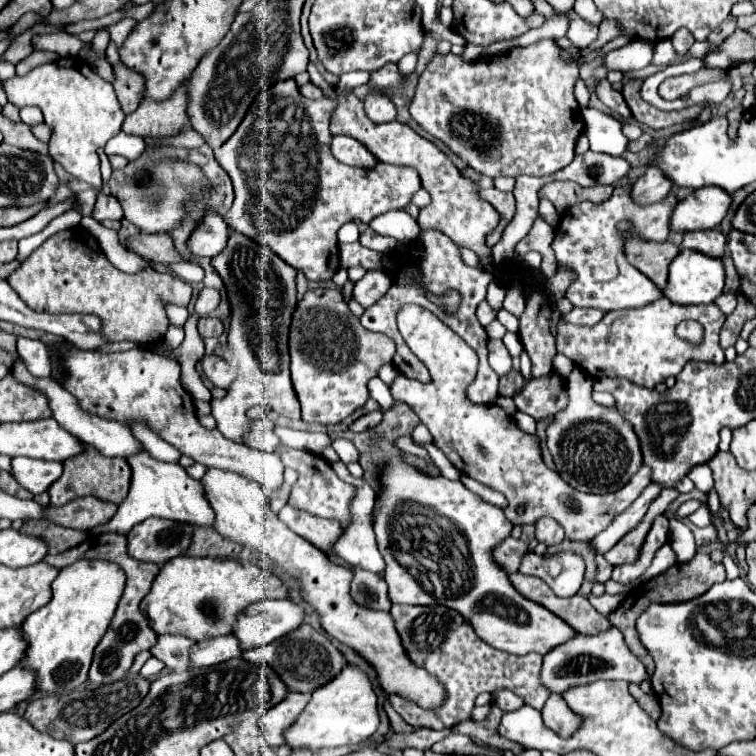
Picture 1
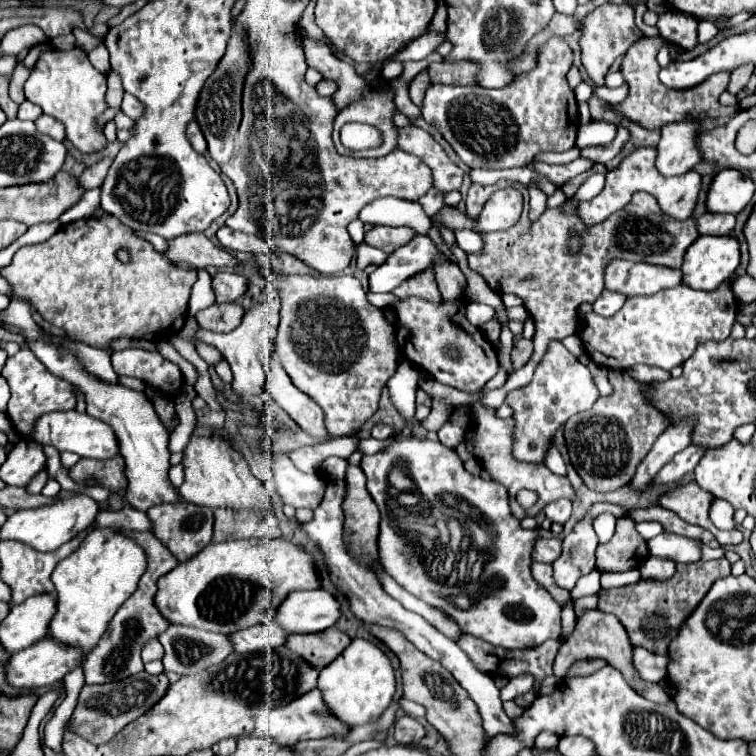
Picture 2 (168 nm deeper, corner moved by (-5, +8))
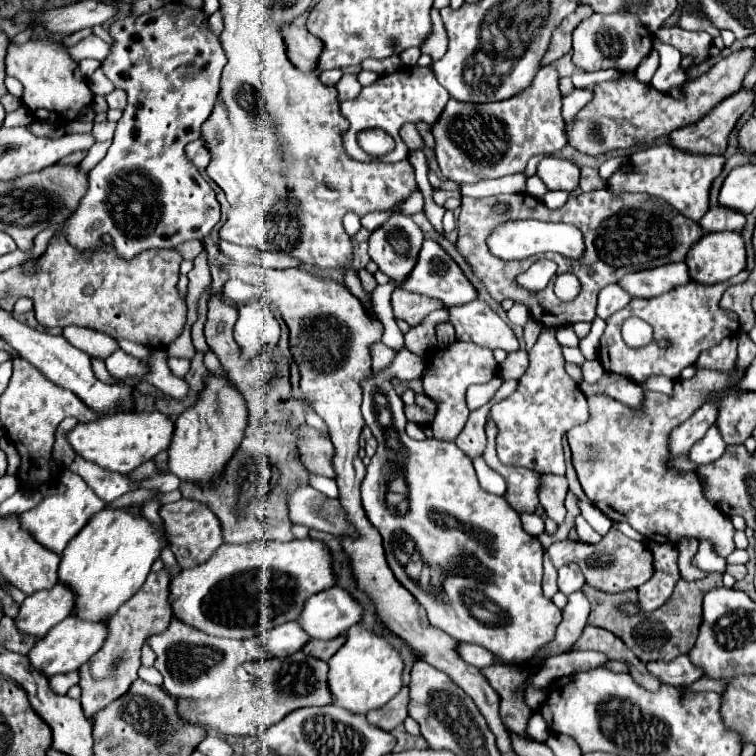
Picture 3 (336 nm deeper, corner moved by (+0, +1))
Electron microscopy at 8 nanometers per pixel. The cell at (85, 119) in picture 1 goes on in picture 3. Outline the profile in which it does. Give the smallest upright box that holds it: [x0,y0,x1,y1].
[6,42,94,122]

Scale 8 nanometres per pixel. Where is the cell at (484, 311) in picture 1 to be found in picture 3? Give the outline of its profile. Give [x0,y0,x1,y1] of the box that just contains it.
[450,300,518,350]

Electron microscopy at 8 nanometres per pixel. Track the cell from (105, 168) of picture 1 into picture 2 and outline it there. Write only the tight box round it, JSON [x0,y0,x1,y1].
[59,189,99,225]

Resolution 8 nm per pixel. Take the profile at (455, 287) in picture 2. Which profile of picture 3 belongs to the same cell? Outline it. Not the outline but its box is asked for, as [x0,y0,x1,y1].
[406,306,448,356]

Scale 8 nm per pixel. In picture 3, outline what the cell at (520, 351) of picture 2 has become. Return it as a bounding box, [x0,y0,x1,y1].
[524,320,542,350]

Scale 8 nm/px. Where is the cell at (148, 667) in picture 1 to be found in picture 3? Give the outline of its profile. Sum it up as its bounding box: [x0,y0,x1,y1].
[138,666,162,686]

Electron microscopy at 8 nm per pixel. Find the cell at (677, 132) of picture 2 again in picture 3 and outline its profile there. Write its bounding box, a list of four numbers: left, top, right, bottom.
[670,90,754,154]

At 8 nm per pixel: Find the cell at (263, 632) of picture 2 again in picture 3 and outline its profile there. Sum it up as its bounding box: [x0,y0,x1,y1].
[264,622,308,658]

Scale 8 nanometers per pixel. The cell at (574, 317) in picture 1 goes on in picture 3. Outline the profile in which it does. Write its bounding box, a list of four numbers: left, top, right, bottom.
[596,284,632,320]

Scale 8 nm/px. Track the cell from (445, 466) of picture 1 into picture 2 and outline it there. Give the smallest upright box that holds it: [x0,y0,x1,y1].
[387,359,417,421]

